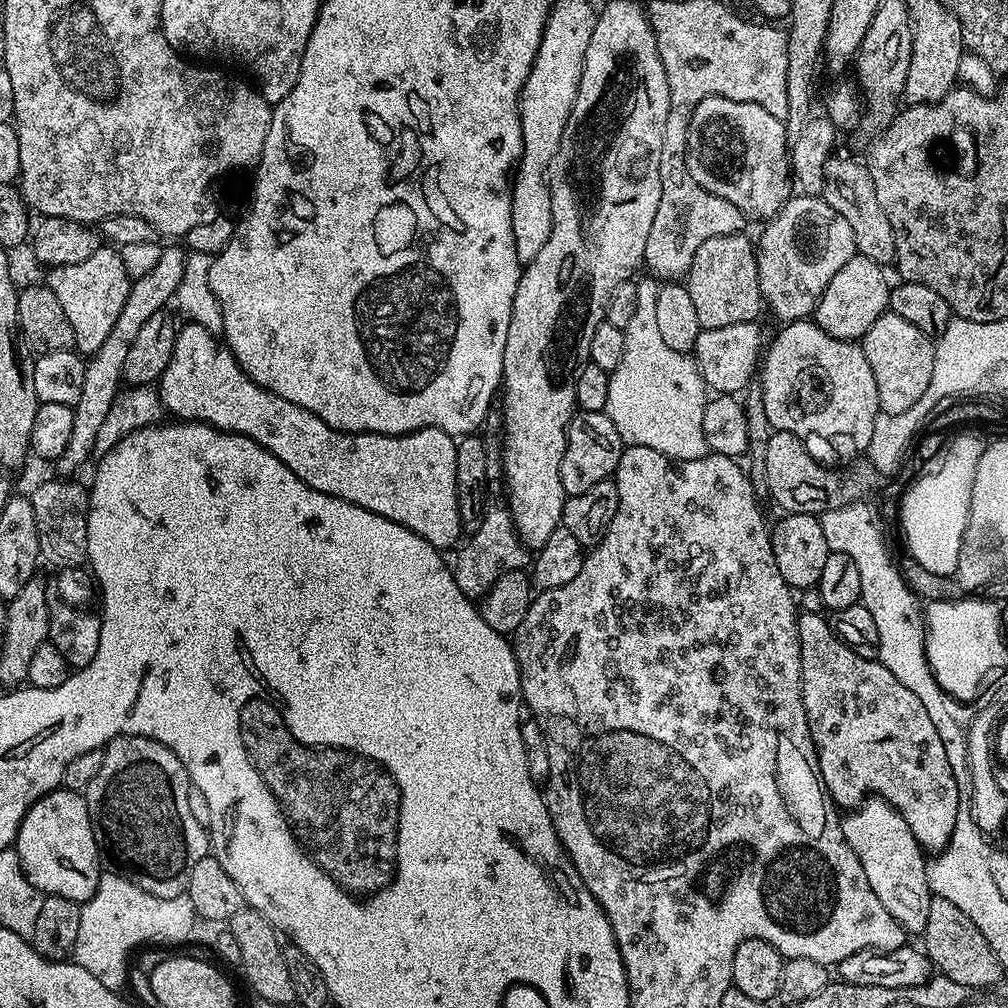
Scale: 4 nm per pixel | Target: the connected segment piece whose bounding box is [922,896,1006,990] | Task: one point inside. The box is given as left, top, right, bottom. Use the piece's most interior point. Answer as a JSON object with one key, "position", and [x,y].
{"position":[958,951]}

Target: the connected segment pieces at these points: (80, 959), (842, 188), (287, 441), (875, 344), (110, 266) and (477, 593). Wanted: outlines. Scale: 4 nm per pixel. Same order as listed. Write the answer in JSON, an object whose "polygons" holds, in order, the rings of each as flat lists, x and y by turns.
{"polygons":[[[116,870,108,871,101,875,98,890,80,904,78,938,72,956,75,964,82,966,82,970,90,970,102,986,120,990,128,976,128,966,130,970,128,955,132,951,131,956,141,946,173,946,190,939,198,925,198,917,188,895,176,896,172,900,155,896,141,888,135,879]],[[829,156,824,167,823,200,854,230,854,242,859,255,870,258,882,266,888,266,896,259,896,239,890,226,890,218,886,218,886,210,878,202,878,193,874,190,874,178,870,178,867,163,855,160,852,156]],[[185,323,176,333,174,355,158,381,160,402,165,413,173,412,177,421,194,420,197,424,209,424,222,432,236,432,250,438,274,454,287,468,294,470,306,486,334,498,342,498,351,504,362,506,379,516,390,518,426,538,434,547,447,550,462,536,456,493,456,440,437,428,423,428,409,432,407,436,387,436,377,432,339,432,322,418,278,398,278,394,260,388,238,366,228,345,218,339,203,324]],[[889,310,876,319,870,330,866,330,862,347,866,362,870,362,870,370,874,370,881,412,906,414,906,410,910,410,910,406,914,406,914,402,926,394,926,386,930,386,930,378,934,375,936,346,933,337]],[[102,246,83,262,48,268,46,274,48,289,58,298,66,318,70,318,70,326,74,326,75,351,80,354,96,352,102,342,106,342,110,330,114,330,114,322,118,322,118,314,122,314,122,306,126,306,132,289,132,280,119,251,112,246]],[[489,507,482,518,482,526,478,526,478,530,471,533,467,539,463,541,464,549,452,568,452,577,454,582,458,582,458,590,462,590,462,594,466,594,473,602,483,598,490,586,494,586,494,582,502,578,502,574,519,572,529,567,530,549,521,542,512,513,507,507]]]}

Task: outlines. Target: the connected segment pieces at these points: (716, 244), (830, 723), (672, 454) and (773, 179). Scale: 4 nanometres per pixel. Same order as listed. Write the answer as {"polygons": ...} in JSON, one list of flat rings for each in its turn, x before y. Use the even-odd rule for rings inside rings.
{"polygons":[[[735,232,734,234,722,234,718,238,709,238,707,242,702,242,702,246,698,246,694,254,694,262,690,262,686,273,686,287,690,299,694,301,694,311,698,313,701,329,750,322,759,317,760,308,762,312,756,250,753,241,748,241,746,237,747,235]],[[800,612,796,625,800,643,802,702,825,793,840,810,860,807,869,794,885,800,898,810,898,814,902,814,902,818,906,818,906,826,910,826,925,853,939,854,953,843,958,810,962,805,962,784,954,760,948,756,946,746,921,700,911,690,906,690,906,686,902,686,902,682,898,682,898,678,894,678,879,659,871,660,862,658,862,654,854,654,846,642,838,639,831,623,824,618,819,612]],[[642,278,636,280,638,290,638,307,634,310,634,318,630,318,630,326,624,330,624,353,622,362,610,374,610,395,606,398,603,412,614,422,614,430,628,446,650,446,650,450,658,450,658,454,669,456,672,460,701,460,709,455,706,438,702,434,702,414,709,397,704,396,706,385,700,376,695,359,689,353,673,350,662,342,662,334,658,331,658,321,654,306,662,284,659,279]],[[725,96,698,102,688,121,686,172,710,194,738,206,745,217,757,216,760,222,771,220,794,195,785,121,774,118,762,106]]]}

